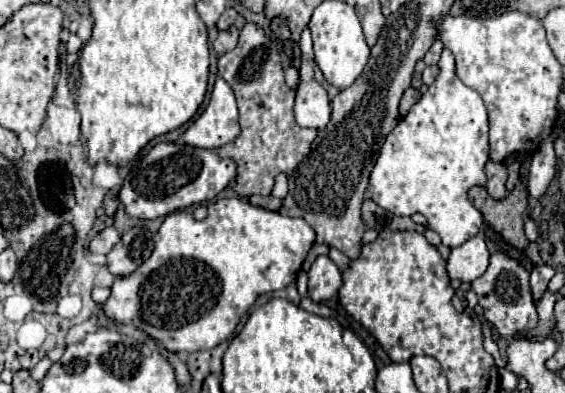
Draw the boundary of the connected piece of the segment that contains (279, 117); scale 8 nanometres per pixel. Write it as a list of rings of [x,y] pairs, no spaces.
[[[245,24],[239,32],[239,44],[235,50],[219,58],[219,76],[231,86],[237,108],[241,134],[229,144],[217,148],[221,158],[231,158],[237,164],[237,178],[233,192],[237,196],[271,194],[277,174],[291,174],[311,152],[311,144],[317,138],[317,130],[297,126],[293,118],[295,92],[283,80],[281,54],[277,44],[257,24]]]

